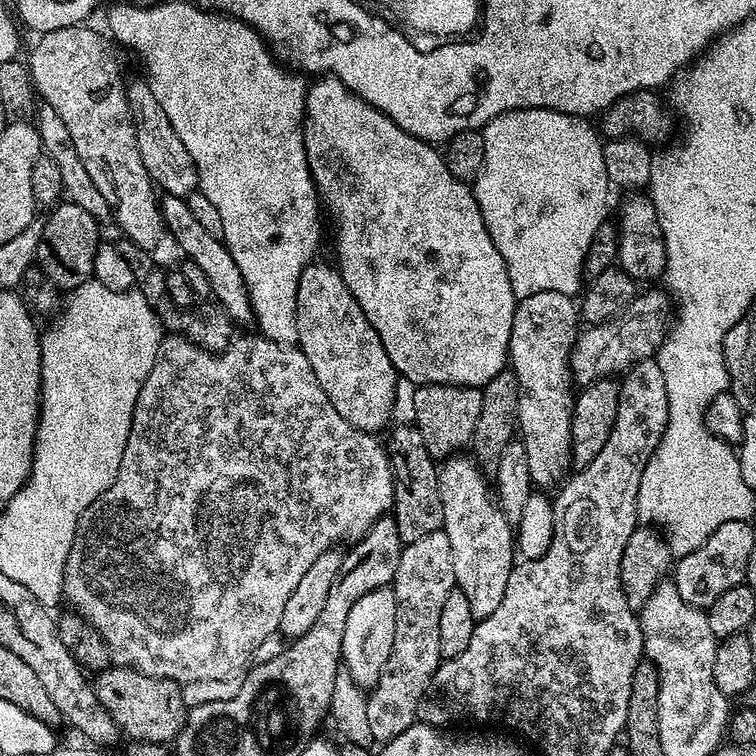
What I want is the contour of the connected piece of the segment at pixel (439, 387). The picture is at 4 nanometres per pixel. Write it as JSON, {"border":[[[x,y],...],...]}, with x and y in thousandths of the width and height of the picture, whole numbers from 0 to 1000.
{"border":[[[558,508],[548,521],[549,562],[558,569],[563,590],[574,606],[597,606],[623,589],[636,552],[639,517],[610,508]]]}

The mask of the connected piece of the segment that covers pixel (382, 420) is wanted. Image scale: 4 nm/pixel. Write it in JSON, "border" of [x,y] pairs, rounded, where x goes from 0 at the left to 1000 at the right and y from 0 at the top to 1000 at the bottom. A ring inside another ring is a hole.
{"border":[[[414,347],[402,354],[394,381],[396,459],[410,475],[417,499],[426,507],[438,534],[452,553],[458,553],[471,567],[493,574],[501,573],[517,557],[520,534],[524,530],[525,508],[529,501],[524,485],[516,476],[511,460],[499,439],[489,429],[479,405],[450,365],[448,353],[438,348]]]}

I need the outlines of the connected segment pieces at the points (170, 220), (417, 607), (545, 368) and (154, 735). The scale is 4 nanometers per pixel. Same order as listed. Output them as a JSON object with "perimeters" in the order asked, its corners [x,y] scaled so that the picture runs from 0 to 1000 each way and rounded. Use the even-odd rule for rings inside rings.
{"perimeters":[[[[218,258],[212,265],[212,280],[217,286],[225,312],[228,307],[234,325],[245,333],[242,337],[247,343],[262,347],[265,356],[272,361],[272,368],[280,380],[284,401],[299,409],[313,430],[328,427],[332,430],[336,417],[325,368],[320,365],[320,357],[316,356],[315,347],[310,344],[310,336],[304,336],[295,316],[282,303],[267,299],[267,294],[262,294],[262,288],[257,288],[245,261]]],[[[586,701],[574,706],[563,706],[563,712],[553,712],[553,717],[534,721],[532,738],[526,738],[526,754],[521,769],[524,784],[524,843],[521,860],[511,876],[503,899],[487,915],[484,939],[489,948],[489,966],[499,981],[512,981],[526,976],[532,966],[552,956],[556,946],[556,931],[566,919],[574,892],[582,885],[582,829],[585,828],[585,800],[590,790],[603,778],[601,765],[601,722],[595,722],[595,712]]],[[[717,384],[717,389],[701,389],[692,393],[684,401],[683,414],[680,415],[680,426],[677,427],[677,447],[672,459],[672,470],[675,472],[676,491],[681,492],[684,505],[688,508],[688,530],[685,532],[685,542],[688,544],[688,560],[685,565],[687,575],[690,578],[696,590],[696,606],[701,611],[701,624],[704,627],[704,639],[710,647],[725,648],[729,640],[739,642],[742,636],[753,628],[754,620],[758,618],[757,611],[757,549],[762,541],[763,520],[757,519],[759,515],[759,499],[755,489],[757,460],[762,456],[763,446],[770,438],[770,419],[765,411],[765,402],[761,396],[749,389],[738,389],[733,384]]],[[[149,881],[126,896],[124,909],[140,940],[147,944],[148,951],[168,972],[169,968],[175,972],[176,980],[194,979],[198,984],[221,985],[224,981],[231,980],[233,972],[243,960],[246,933],[243,930],[243,911],[237,899],[200,894],[173,881]]]]}

